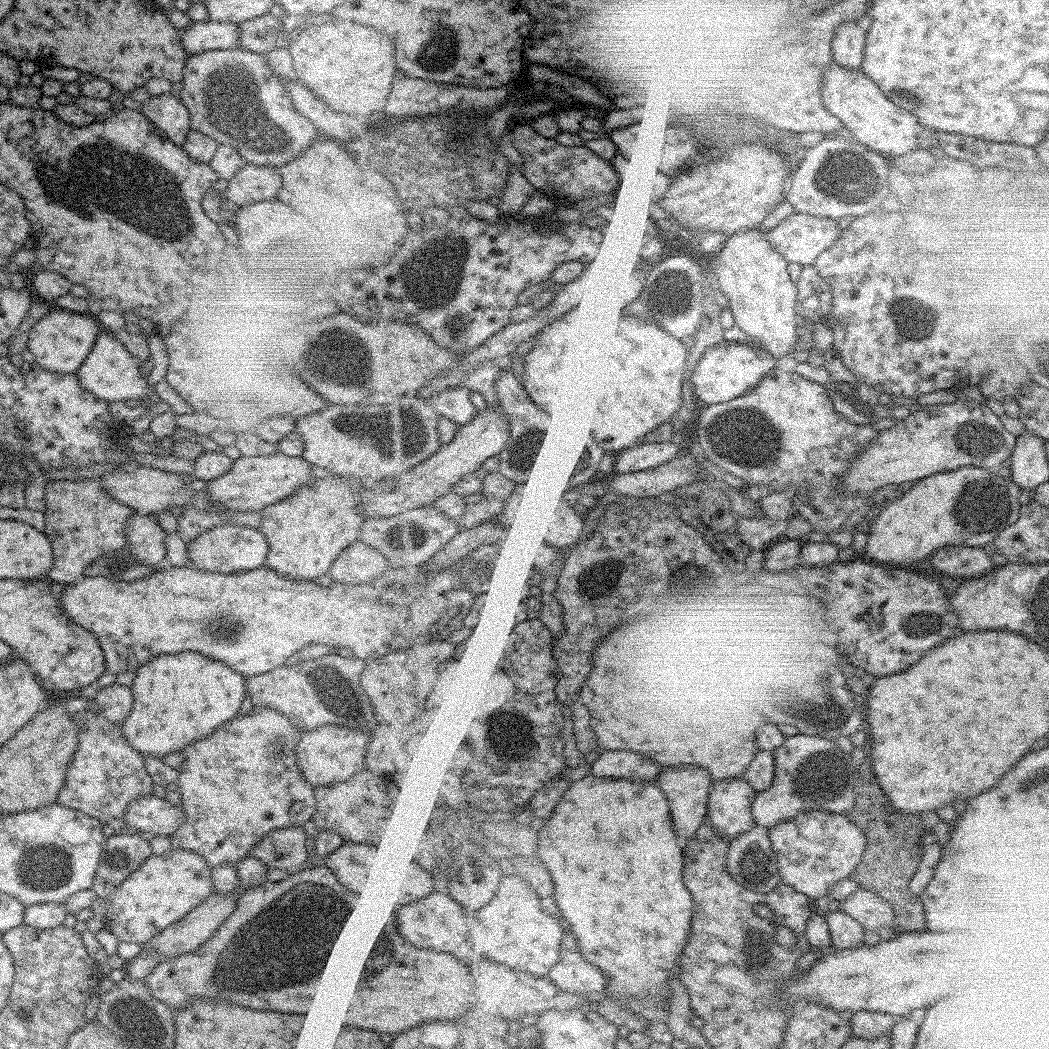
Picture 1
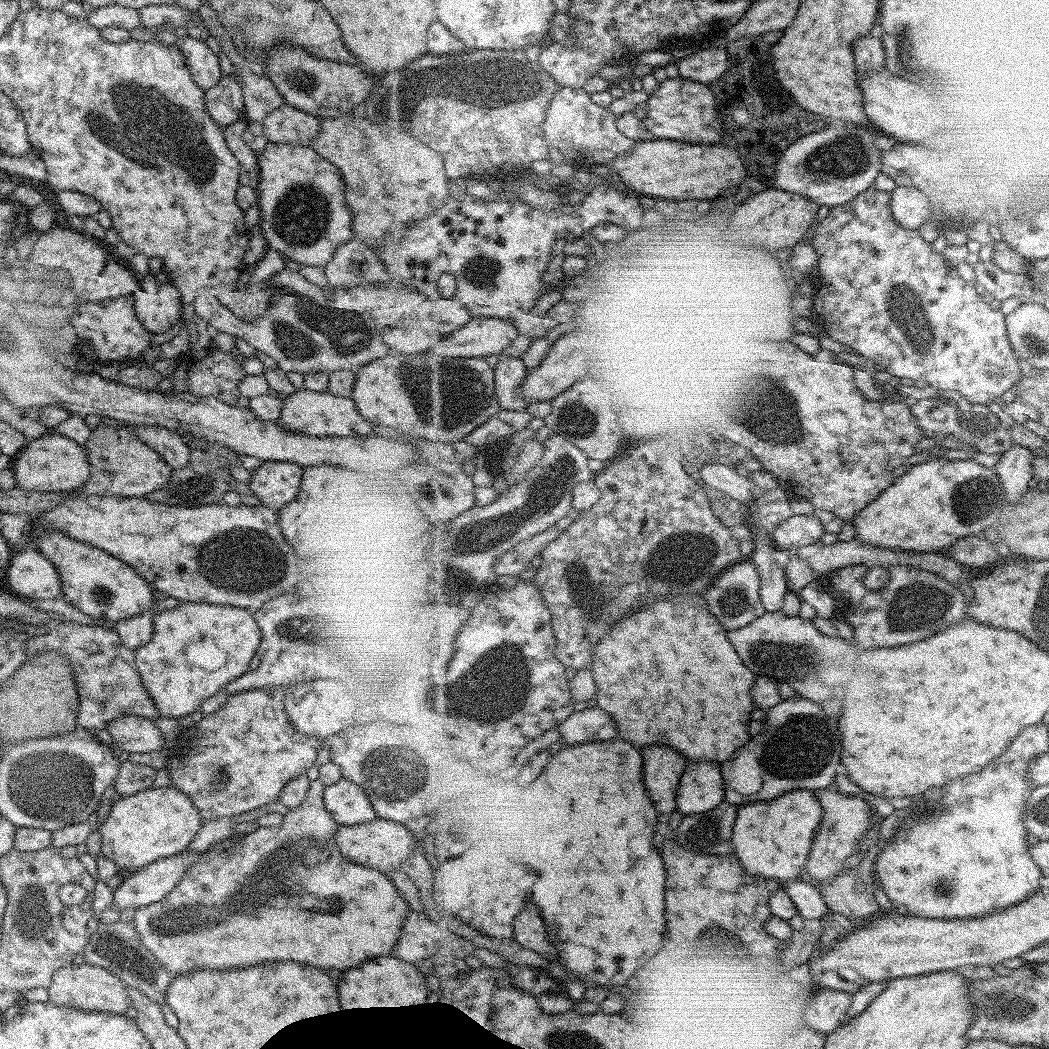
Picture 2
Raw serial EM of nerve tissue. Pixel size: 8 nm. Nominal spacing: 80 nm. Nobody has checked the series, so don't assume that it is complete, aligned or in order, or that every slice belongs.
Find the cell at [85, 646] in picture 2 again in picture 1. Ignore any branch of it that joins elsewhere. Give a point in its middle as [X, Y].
[108, 773]

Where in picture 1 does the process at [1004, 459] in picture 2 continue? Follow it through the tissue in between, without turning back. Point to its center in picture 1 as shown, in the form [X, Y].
[1031, 468]

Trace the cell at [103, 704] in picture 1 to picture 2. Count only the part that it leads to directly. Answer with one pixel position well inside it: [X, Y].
[133, 632]

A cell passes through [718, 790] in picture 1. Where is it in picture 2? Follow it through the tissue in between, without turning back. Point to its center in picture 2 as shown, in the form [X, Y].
[703, 789]

